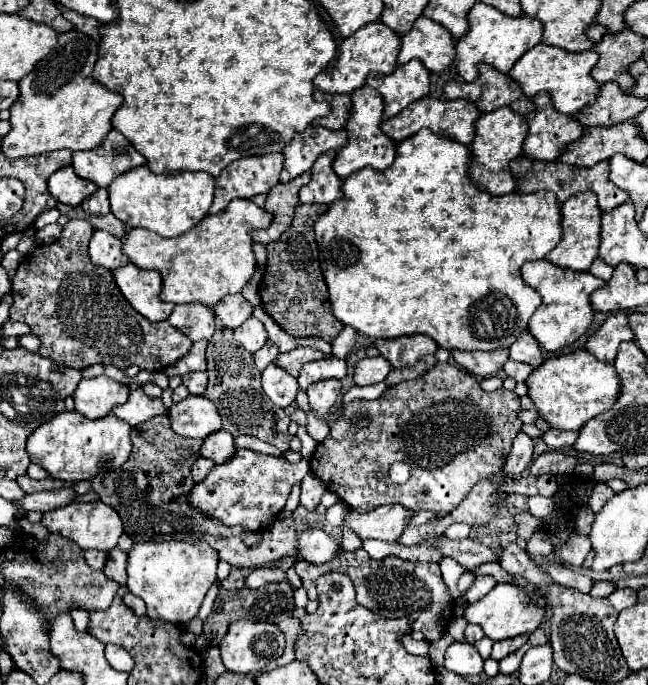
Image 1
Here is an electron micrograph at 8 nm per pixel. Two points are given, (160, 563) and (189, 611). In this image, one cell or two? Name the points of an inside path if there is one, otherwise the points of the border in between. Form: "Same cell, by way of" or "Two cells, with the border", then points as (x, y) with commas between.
Same cell, by way of (181, 598), (193, 606)

